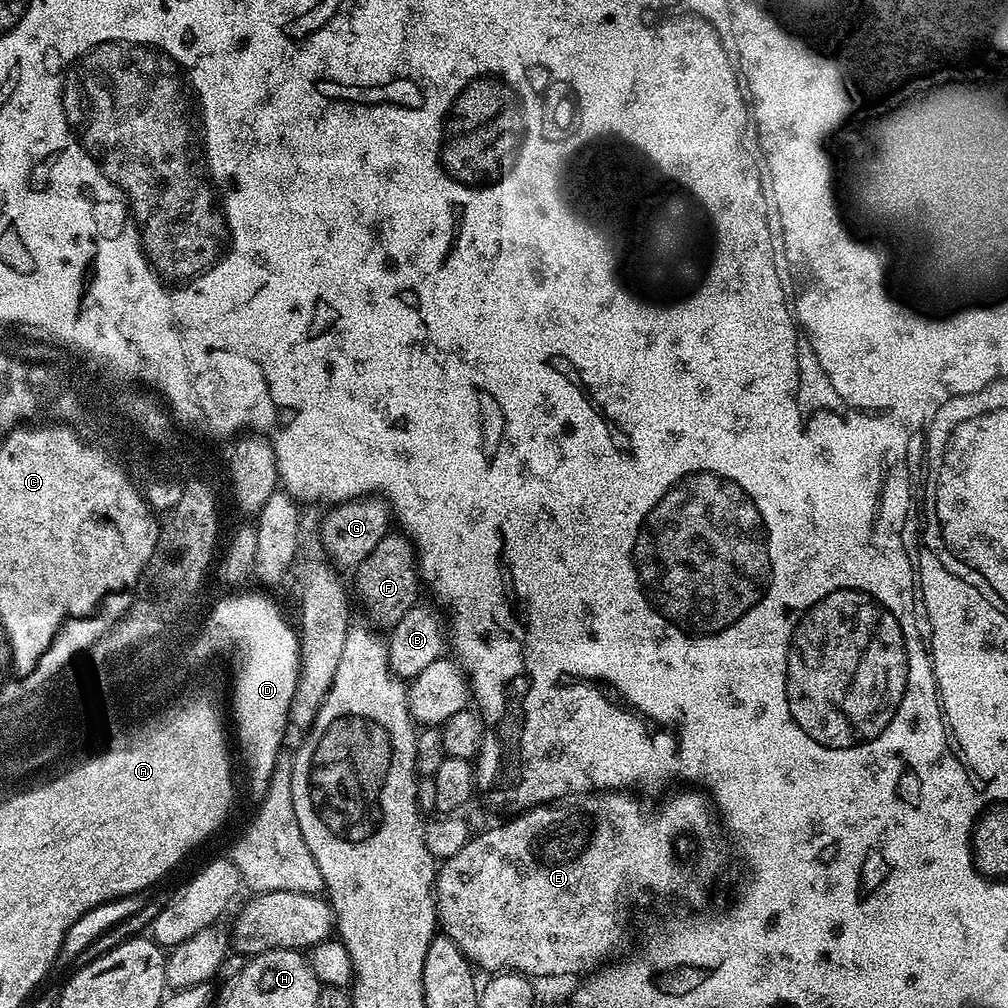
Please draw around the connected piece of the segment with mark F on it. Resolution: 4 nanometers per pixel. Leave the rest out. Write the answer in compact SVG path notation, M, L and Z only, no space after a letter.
M389 531L355 568L354 576L356 596L377 629L391 630L402 619L402 614L406 614L406 610L410 610L421 599L422 577L416 562L416 549L412 547L411 540L399 531Z

